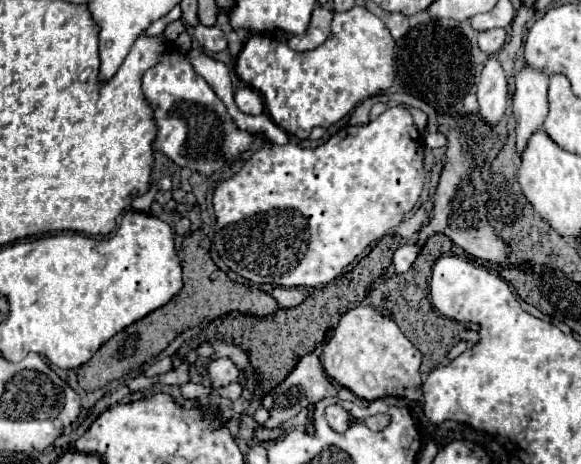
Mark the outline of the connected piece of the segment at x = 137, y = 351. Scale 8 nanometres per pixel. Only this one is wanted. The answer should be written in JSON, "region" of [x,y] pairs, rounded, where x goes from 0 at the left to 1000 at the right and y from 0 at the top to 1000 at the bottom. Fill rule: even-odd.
{"region":[[[346,496],[325,500],[315,513],[315,526],[308,539],[308,556],[312,556],[312,573],[315,573],[312,629],[284,659],[270,664],[267,672],[253,677],[239,694],[232,694],[232,698],[219,703],[215,711],[208,711],[205,720],[198,720],[188,737],[181,737],[160,763],[160,772],[150,784],[143,784],[133,797],[136,832],[146,845],[164,841],[164,819],[167,819],[167,836],[177,836],[191,819],[201,819],[201,815],[215,810],[219,802],[239,793],[243,784],[256,780],[274,759],[281,759],[305,720],[312,720],[322,707],[336,707],[346,694],[363,694],[363,690],[370,690],[384,677],[394,677],[394,672],[415,672],[415,677],[429,677],[429,681],[463,681],[480,668],[477,651],[463,634],[449,629],[446,621],[398,608],[391,599],[391,591],[380,586],[367,569],[363,552],[360,552],[360,534],[363,534],[363,522],[356,517],[356,509]],[[191,797],[194,797],[194,815],[191,815]]]}

